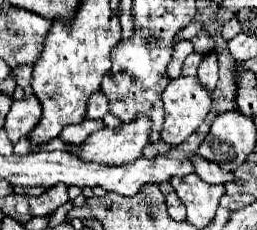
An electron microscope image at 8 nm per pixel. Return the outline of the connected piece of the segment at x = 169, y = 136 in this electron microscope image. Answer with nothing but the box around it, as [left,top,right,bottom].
[161,76,211,146]

